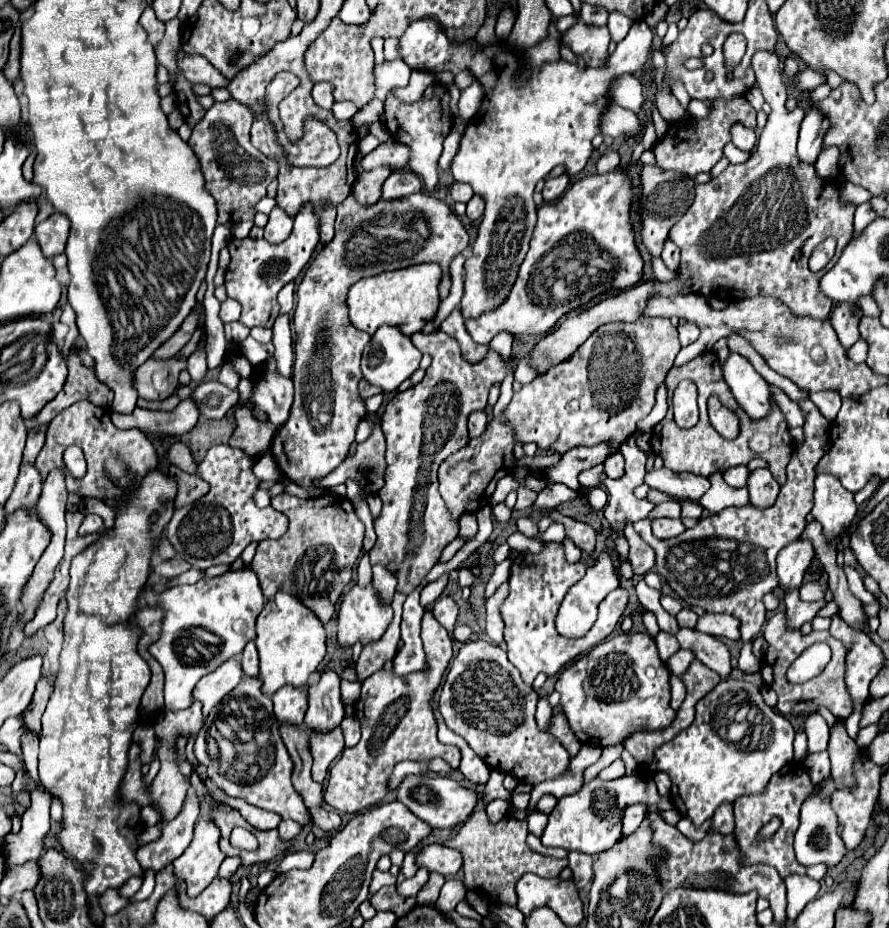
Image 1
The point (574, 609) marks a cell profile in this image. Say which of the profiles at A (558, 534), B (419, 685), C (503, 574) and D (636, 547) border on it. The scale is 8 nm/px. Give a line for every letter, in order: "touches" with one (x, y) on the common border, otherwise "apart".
A: apart
B: apart
C: apart
D: touches (628, 544)

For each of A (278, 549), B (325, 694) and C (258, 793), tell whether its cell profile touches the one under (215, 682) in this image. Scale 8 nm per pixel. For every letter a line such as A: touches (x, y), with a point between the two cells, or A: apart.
A: apart
B: apart
C: touches (224, 696)

